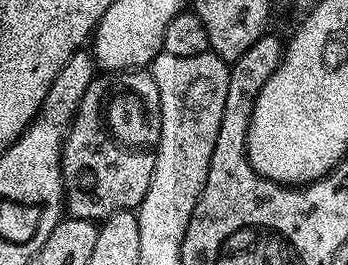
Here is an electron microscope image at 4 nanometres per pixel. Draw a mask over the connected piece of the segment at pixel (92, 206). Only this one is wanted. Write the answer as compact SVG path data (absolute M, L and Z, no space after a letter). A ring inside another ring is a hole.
M135 69L132 71L115 71L113 73L99 74L84 89L84 97L78 103L73 121L70 122L62 141L62 190L64 192L64 204L71 219L93 219L101 221L118 211L134 211L144 201L144 193L152 185L152 173L158 160L158 142L160 141L160 89L156 89L156 81L150 75L149 70Z

